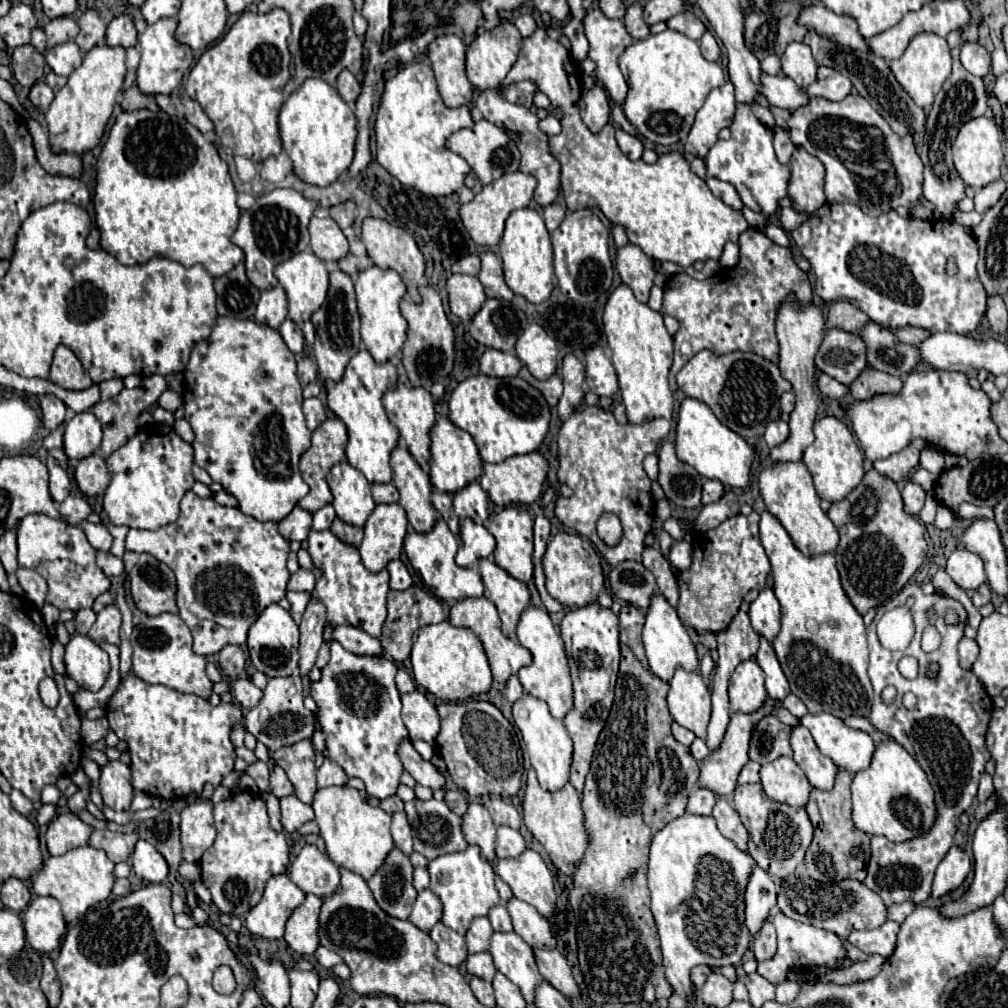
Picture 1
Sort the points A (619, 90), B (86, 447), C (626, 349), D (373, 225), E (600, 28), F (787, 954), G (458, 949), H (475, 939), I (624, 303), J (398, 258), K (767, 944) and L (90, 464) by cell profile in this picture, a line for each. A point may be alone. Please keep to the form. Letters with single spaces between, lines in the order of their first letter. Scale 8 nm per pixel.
A E
B
C I
D J
F
G
H
K
L

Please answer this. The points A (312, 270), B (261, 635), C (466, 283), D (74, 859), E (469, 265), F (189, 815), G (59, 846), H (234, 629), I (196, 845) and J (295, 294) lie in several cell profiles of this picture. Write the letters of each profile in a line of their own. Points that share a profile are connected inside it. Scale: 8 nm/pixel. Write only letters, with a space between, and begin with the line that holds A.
A J
B
C
D
E
F I
G
H

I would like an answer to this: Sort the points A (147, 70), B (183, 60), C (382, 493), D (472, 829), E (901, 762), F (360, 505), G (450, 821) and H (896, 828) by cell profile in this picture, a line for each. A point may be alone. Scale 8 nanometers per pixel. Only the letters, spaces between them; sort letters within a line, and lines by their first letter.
A B
C
D
E H
F
G

